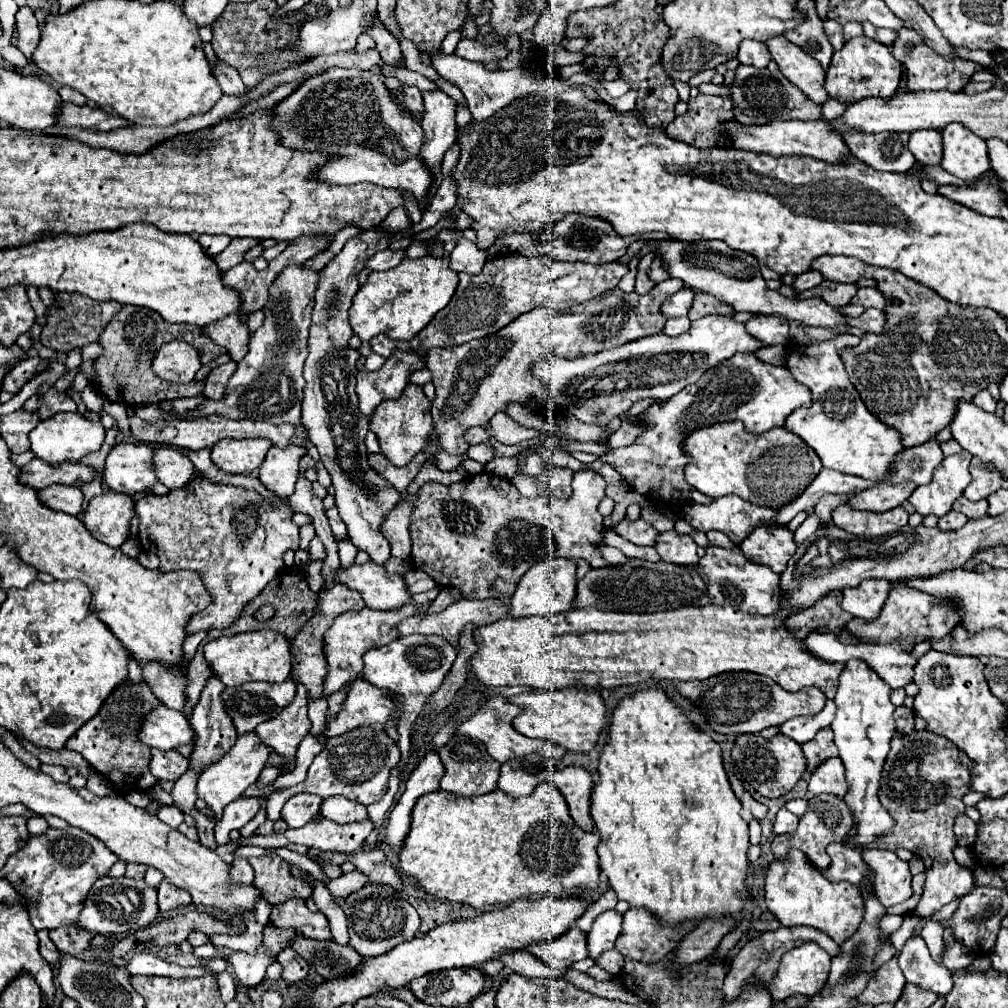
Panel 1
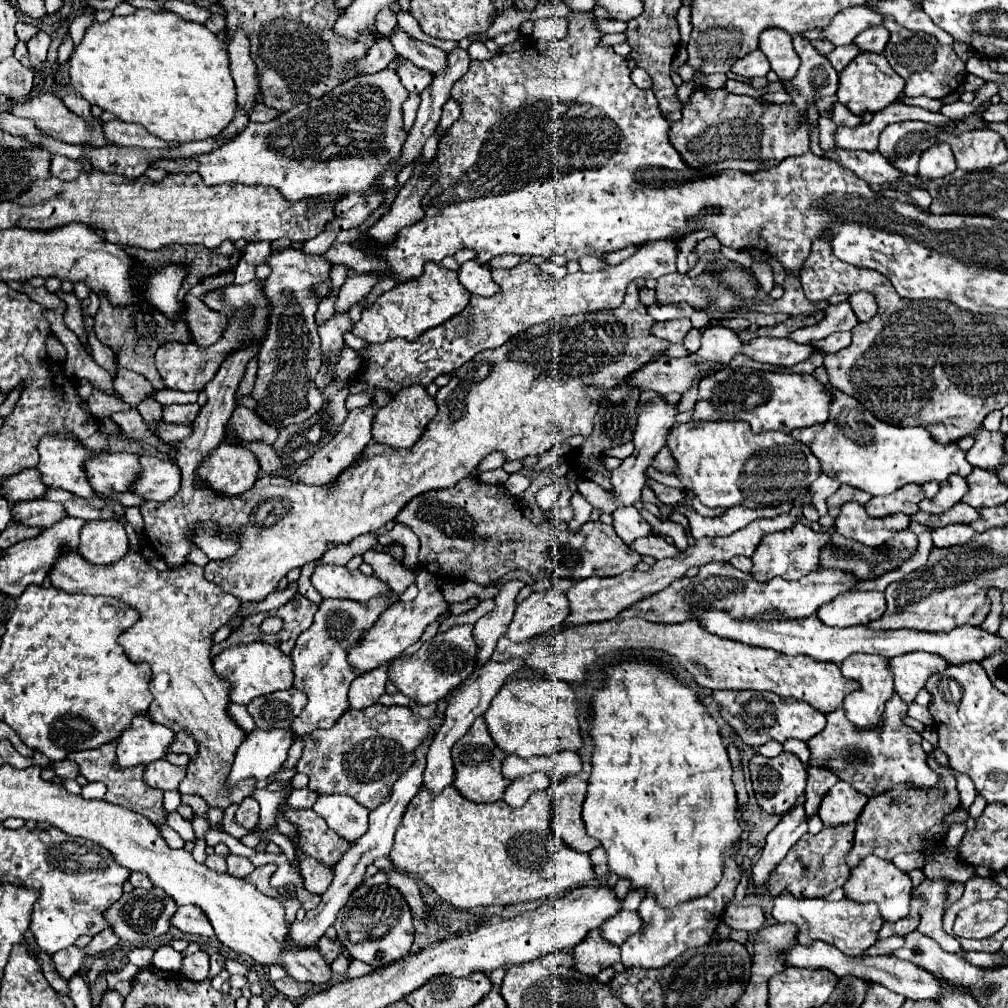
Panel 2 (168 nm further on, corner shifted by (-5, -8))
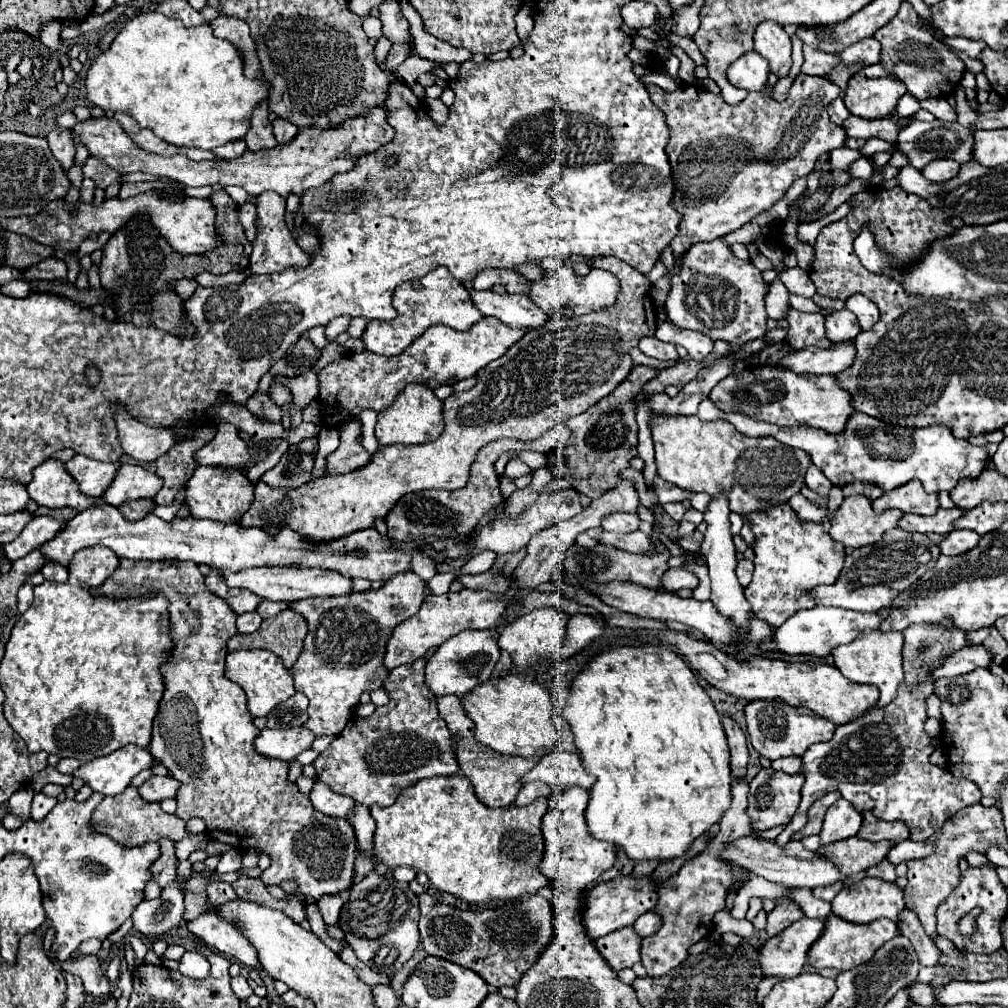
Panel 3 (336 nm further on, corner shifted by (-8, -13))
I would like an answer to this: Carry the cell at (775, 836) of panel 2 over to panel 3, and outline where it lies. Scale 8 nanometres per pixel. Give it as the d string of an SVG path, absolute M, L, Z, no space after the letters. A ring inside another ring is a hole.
M911 625L903 635L905 679L899 685L897 697L881 709L869 709L863 717L857 717L845 725L837 725L831 741L815 743L811 749L807 749L803 755L803 799L793 821L789 821L785 831L775 839L777 845L787 845L793 833L805 827L811 803L823 797L827 791L839 789L841 795L859 811L873 811L885 821L905 821L911 827L911 839L915 841L931 837L959 809L981 801L983 795L975 783L951 777L949 769L941 769L929 763L931 739L923 729L927 719L925 697L933 693L933 683L927 681L925 675L947 655L965 647L967 637L961 631L947 633L935 625Z

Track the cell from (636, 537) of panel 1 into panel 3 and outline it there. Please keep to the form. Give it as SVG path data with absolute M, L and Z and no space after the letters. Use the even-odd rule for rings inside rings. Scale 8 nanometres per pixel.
M613 513L603 519L601 527L613 533L633 533L639 529L639 523L641 519L637 513Z

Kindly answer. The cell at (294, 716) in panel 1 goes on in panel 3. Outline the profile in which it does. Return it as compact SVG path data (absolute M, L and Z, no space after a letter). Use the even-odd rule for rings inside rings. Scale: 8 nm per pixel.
M327 895L327 897L321 897L321 899L317 901L317 905L319 905L319 911L321 911L325 923L337 925L339 911L341 911L341 905L343 905L341 897L339 897L339 895Z

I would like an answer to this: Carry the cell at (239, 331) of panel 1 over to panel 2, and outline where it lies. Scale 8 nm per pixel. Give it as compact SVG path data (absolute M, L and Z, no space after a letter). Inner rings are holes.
M186 294L184 298L184 312L184 320L192 332L192 342L198 346L212 346L228 326L228 320L224 320L220 312L212 312L192 294Z

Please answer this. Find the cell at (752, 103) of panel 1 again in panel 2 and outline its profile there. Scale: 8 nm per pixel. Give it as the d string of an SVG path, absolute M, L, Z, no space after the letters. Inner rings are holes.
M834 104L832 112L834 112L832 120L834 120L838 126L850 126L850 128L856 128L856 126L862 124L862 118L856 116L856 114L852 114L852 112L848 112L848 108L844 108L842 104Z

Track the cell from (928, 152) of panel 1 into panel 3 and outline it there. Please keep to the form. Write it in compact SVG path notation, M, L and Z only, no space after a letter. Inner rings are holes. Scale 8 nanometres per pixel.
M947 159L931 161L931 165L925 165L921 169L921 173L929 181L947 181L949 177L955 177L957 171L959 171L959 163L957 161L947 161Z

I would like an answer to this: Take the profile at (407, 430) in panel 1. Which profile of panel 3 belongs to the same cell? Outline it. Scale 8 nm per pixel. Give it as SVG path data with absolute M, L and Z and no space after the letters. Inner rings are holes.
M409 383L395 403L381 411L377 415L377 425L375 425L375 437L379 445L393 445L393 443L403 443L403 445L419 445L431 439L437 439L443 431L443 403L433 395L433 391L423 385L423 383Z

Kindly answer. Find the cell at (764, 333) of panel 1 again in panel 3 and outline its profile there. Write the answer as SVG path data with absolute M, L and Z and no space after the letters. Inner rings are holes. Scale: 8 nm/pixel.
M839 309L825 315L825 329L827 329L827 339L833 343L855 339L861 333L857 317L849 309Z

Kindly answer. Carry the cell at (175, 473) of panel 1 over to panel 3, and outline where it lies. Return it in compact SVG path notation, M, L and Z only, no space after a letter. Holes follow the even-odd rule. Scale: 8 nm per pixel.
M123 463L111 487L103 493L103 499L115 507L133 499L155 499L163 479L137 463Z

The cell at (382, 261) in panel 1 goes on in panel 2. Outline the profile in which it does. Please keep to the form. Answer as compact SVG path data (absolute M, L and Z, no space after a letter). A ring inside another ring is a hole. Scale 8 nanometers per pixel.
M354 274L348 276L346 282L342 284L336 304L334 304L334 312L350 312L350 308L354 304L358 304L378 282L380 278L374 274Z

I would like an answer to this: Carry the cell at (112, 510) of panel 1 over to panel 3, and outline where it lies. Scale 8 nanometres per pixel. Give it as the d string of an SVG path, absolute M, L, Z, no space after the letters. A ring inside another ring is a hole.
M87 547L75 553L69 565L69 573L85 585L101 585L119 567L119 557L107 547Z

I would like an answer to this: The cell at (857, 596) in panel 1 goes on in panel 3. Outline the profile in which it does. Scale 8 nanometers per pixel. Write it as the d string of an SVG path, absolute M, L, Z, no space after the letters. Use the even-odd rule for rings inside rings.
M813 607L795 613L789 617L781 627L775 629L775 637L771 641L763 643L763 651L783 651L789 655L813 655L813 657L827 657L837 645L851 643L859 633L875 631L883 623L883 617L879 613L861 613L861 611L847 611L839 607Z

